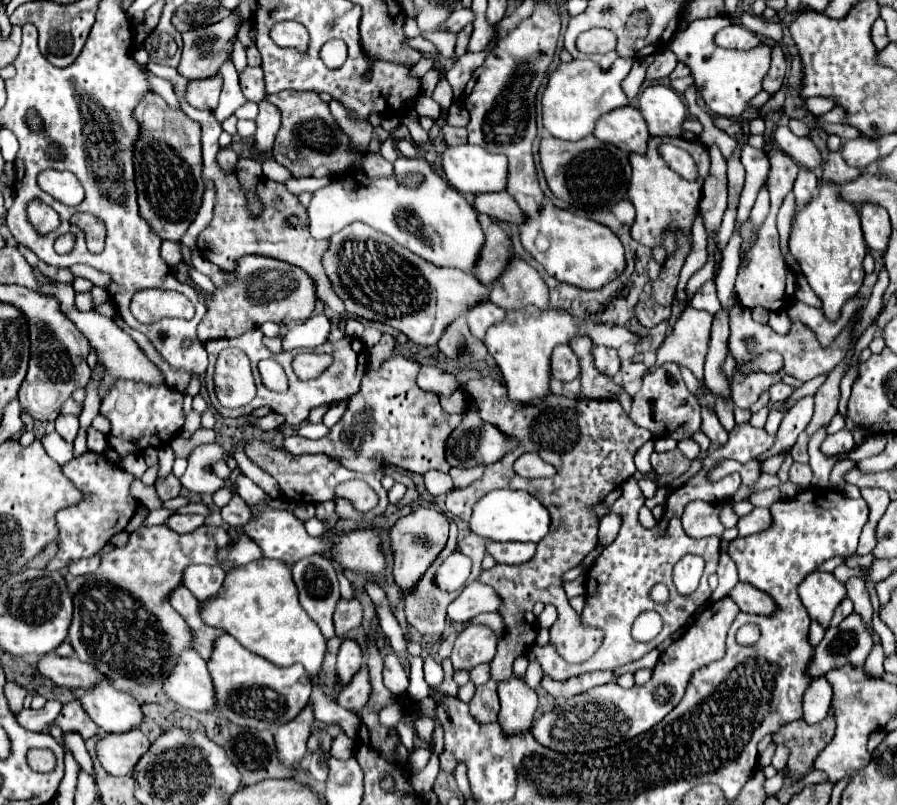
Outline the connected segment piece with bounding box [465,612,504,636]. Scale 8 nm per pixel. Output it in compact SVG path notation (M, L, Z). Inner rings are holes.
M491 612L485 613L484 615L478 615L471 621L469 621L465 625L465 627L467 627L470 624L485 624L488 627L490 627L495 634L498 634L499 632L499 636L501 636L504 631L502 616L500 616L498 612Z

